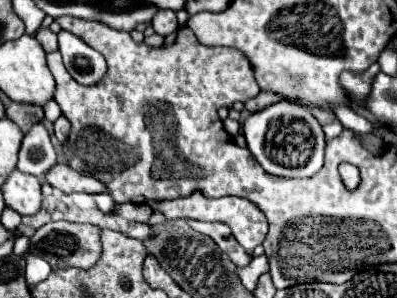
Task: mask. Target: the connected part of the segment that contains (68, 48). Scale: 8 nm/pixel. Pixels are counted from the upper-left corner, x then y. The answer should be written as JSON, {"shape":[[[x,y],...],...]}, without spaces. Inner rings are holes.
{"shape":[[[61,31],[59,49],[63,55],[65,69],[71,73],[71,77],[77,83],[95,85],[103,77],[103,71],[107,69],[103,55],[91,49],[89,45],[85,45],[83,41],[79,41],[75,35]]]}

